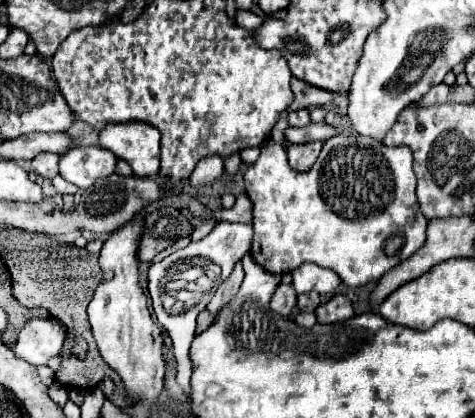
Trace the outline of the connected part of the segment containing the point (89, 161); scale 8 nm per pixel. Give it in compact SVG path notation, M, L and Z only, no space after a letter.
M74 146L60 156L60 176L78 188L90 188L98 178L106 178L114 172L116 156L100 146Z

